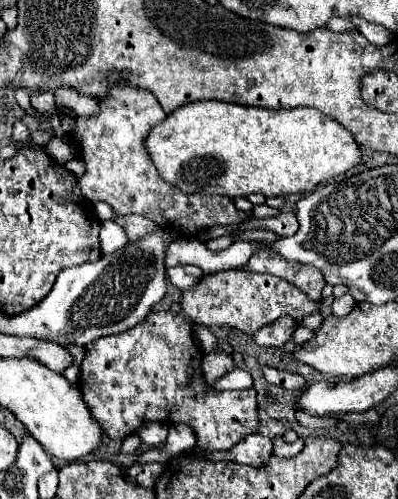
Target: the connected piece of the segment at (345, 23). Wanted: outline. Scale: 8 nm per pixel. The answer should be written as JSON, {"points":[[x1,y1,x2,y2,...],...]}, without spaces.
{"points":[[341,17,329,19,327,27,333,29,333,31,353,31,353,29,355,29,355,25,353,25,349,19,341,19]]}

